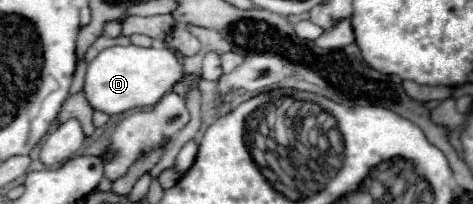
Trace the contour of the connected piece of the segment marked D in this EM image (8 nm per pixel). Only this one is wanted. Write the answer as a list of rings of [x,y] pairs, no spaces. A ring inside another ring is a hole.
[[[138,45],[108,47],[92,63],[88,63],[84,93],[94,109],[116,115],[134,107],[154,107],[168,91],[172,91],[174,85],[182,81],[184,67],[180,57],[164,45],[148,49]]]

